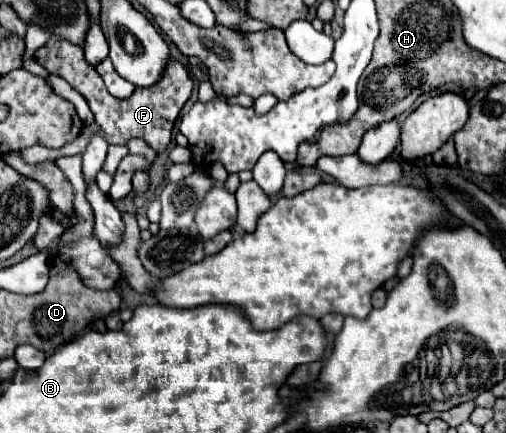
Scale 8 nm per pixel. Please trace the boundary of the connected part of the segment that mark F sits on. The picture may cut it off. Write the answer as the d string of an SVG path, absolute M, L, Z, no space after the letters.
M52 37L44 47L34 51L34 57L42 67L46 67L50 73L56 73L58 77L66 79L82 97L86 97L86 101L94 113L96 125L104 133L104 139L110 145L126 145L132 137L140 137L156 153L162 153L172 139L170 135L172 135L174 121L190 98L192 85L194 85L188 71L178 61L170 59L168 67L164 71L164 77L156 85L146 87L146 89L136 89L130 99L116 99L108 93L108 89L104 87L104 81L98 77L94 67L84 59L80 45L74 45L60 37Z

